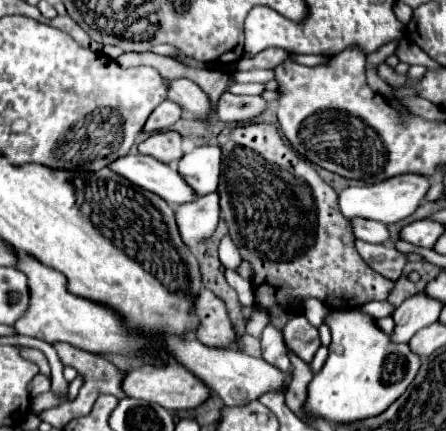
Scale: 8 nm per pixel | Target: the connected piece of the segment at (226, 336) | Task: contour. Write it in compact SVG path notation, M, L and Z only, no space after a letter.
M202 290L196 302L196 312L202 320L196 338L210 348L238 348L238 334L228 318L226 304L212 294L210 290Z

